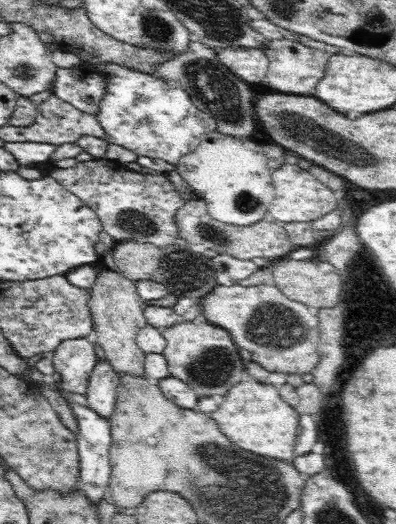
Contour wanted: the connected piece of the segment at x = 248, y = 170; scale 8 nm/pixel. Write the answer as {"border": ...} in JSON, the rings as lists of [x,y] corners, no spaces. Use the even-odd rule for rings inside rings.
{"border":[[[213,130],[202,136],[194,152],[182,157],[175,165],[175,170],[191,186],[194,197],[205,201],[211,218],[223,224],[250,226],[263,220],[263,215],[267,213],[267,203],[273,196],[272,171],[267,166],[267,162],[267,155],[261,150],[261,145],[257,145],[252,139],[236,138]]]}

